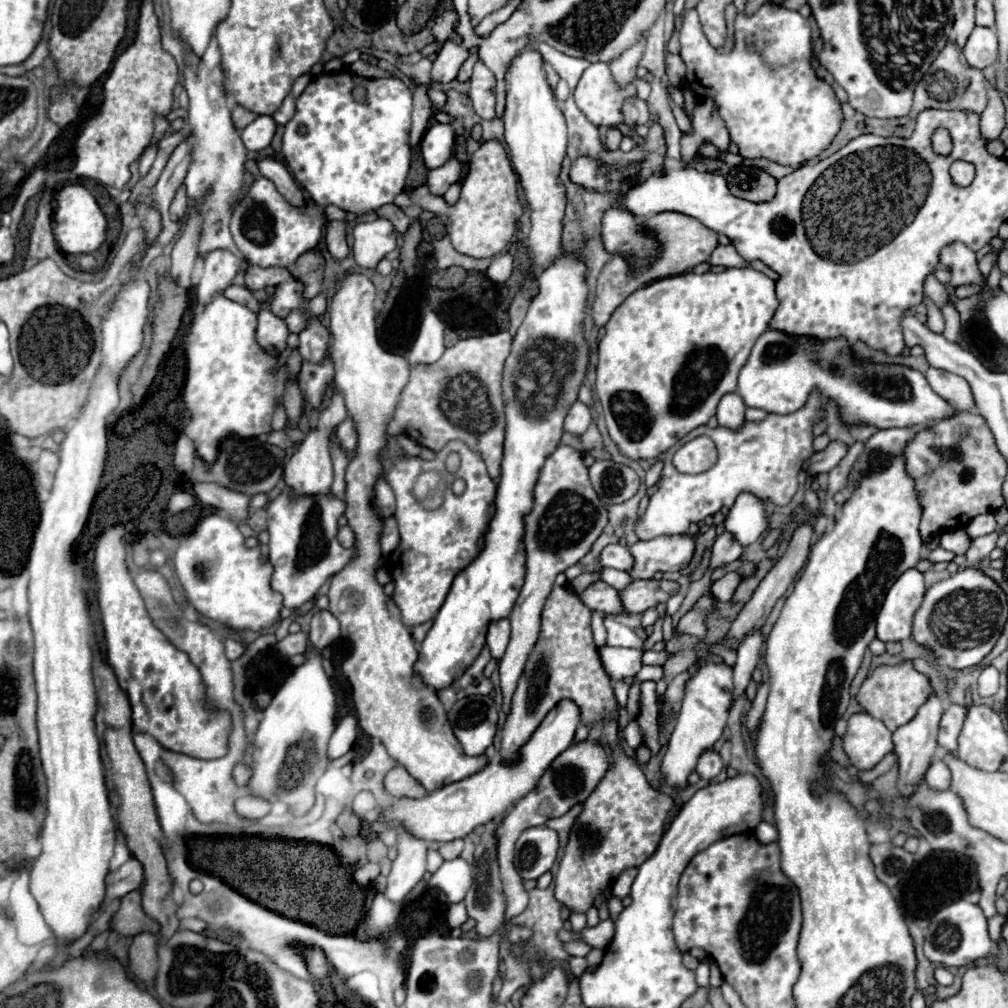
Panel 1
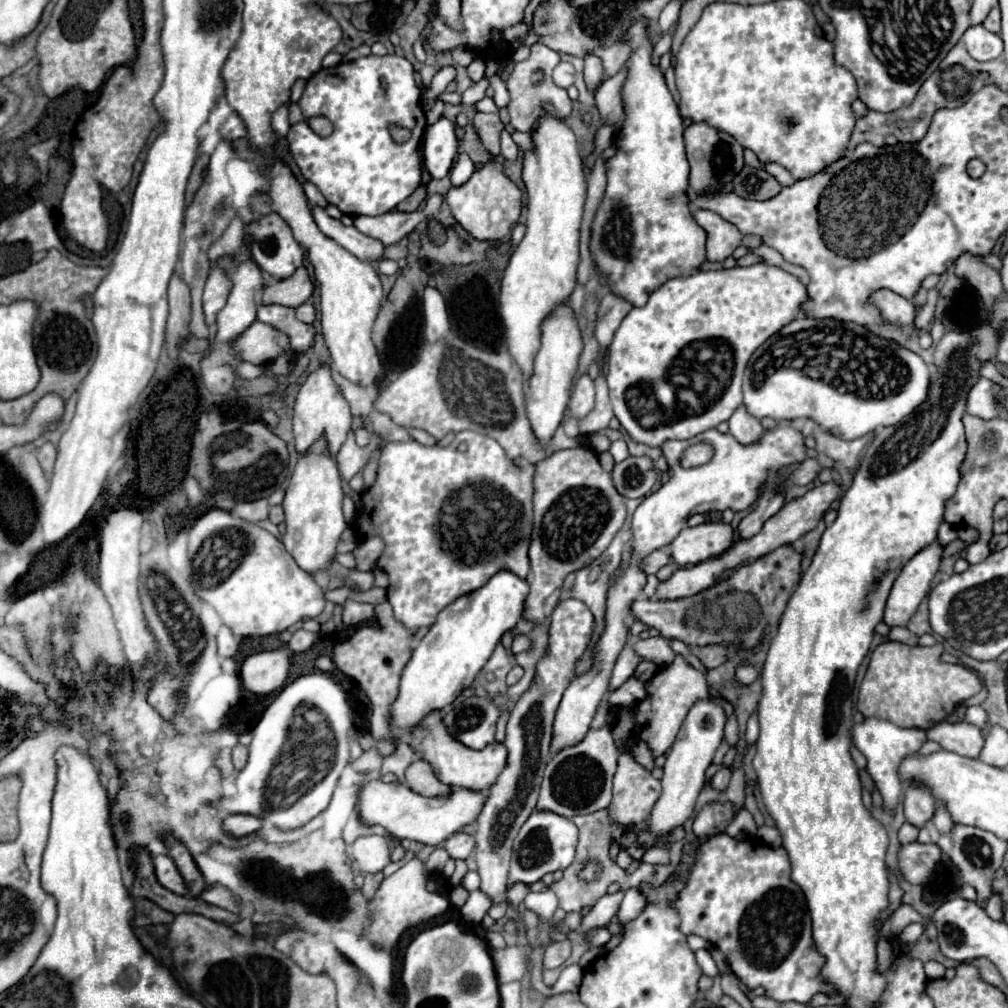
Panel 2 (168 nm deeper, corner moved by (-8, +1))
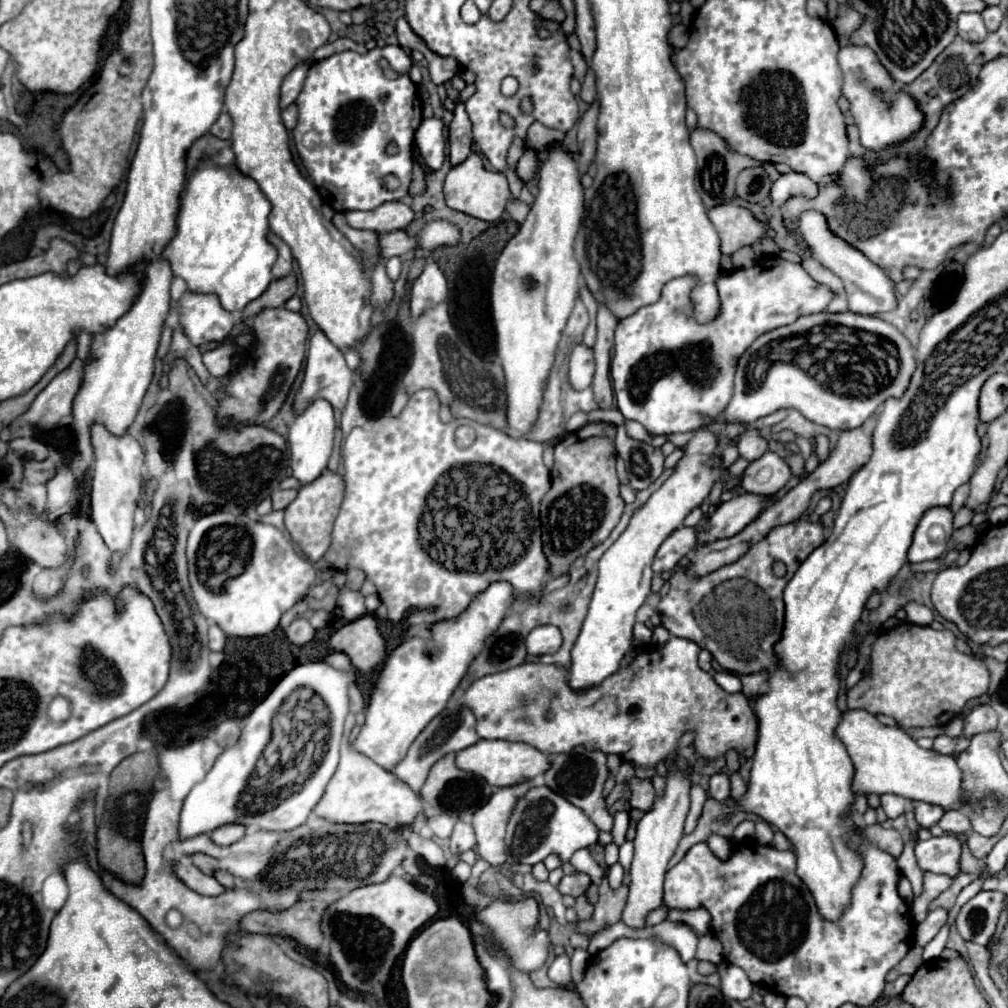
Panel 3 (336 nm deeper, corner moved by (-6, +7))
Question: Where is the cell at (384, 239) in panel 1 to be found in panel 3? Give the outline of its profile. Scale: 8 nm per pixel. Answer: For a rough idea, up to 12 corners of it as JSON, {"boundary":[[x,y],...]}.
{"boundary":[[404,202],[346,212],[352,228],[384,234],[404,230],[414,212]]}

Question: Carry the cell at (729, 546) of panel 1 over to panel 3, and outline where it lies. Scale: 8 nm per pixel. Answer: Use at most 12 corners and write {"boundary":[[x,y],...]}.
{"boundary":[[774,452],[750,462],[740,486],[772,496],[790,480]]}

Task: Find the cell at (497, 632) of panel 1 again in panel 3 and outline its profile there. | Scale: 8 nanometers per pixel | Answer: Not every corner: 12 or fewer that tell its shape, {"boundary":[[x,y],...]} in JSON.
{"boundary":[[538,626],[528,634],[532,656],[554,654],[562,646],[562,632]]}

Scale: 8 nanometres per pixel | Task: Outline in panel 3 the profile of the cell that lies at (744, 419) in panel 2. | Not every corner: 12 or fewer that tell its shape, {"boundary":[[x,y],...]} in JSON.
{"boundary":[[746,430],[738,452],[748,462],[768,452],[768,442],[758,430]]}

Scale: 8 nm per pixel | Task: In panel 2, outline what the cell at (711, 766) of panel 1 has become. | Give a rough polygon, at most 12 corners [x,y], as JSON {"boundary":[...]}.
{"boundary":[[720,768],[712,776],[712,786],[724,790],[730,780],[730,768]]}

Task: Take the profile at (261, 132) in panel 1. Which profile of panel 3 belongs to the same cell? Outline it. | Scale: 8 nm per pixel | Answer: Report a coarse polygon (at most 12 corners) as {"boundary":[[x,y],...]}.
{"boundary":[[300,62],[282,82],[280,108],[298,98],[310,62]]}

